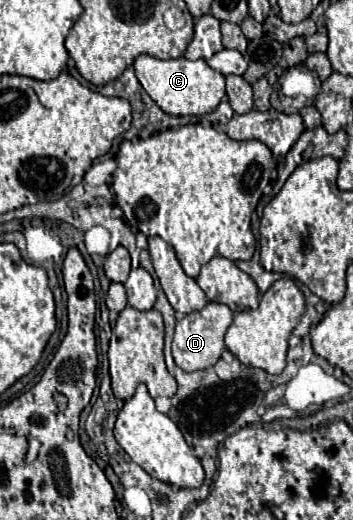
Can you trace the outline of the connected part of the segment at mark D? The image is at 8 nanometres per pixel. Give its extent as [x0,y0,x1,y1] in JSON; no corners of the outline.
[173,302,233,372]

